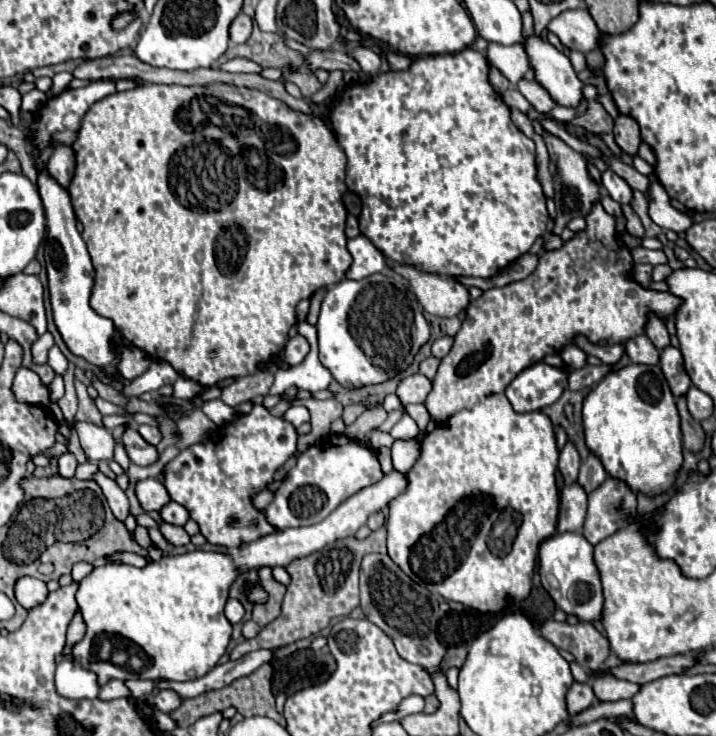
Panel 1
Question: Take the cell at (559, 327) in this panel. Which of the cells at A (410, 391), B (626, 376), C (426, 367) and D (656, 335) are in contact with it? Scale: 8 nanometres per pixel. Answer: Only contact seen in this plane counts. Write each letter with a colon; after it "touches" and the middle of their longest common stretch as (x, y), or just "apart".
A: touches (429, 390)
B: apart
C: touches (437, 369)
D: touches (646, 318)

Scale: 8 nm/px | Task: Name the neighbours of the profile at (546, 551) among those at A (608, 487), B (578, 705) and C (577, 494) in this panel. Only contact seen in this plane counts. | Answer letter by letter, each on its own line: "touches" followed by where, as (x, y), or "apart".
A: touches (586, 539)
B: apart
C: touches (569, 531)

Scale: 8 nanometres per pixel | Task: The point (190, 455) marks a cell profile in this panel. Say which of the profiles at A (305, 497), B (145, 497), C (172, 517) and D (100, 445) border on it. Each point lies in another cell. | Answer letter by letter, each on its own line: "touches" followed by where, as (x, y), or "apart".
A: touches (266, 520)
B: touches (166, 490)
C: touches (183, 507)
D: apart

